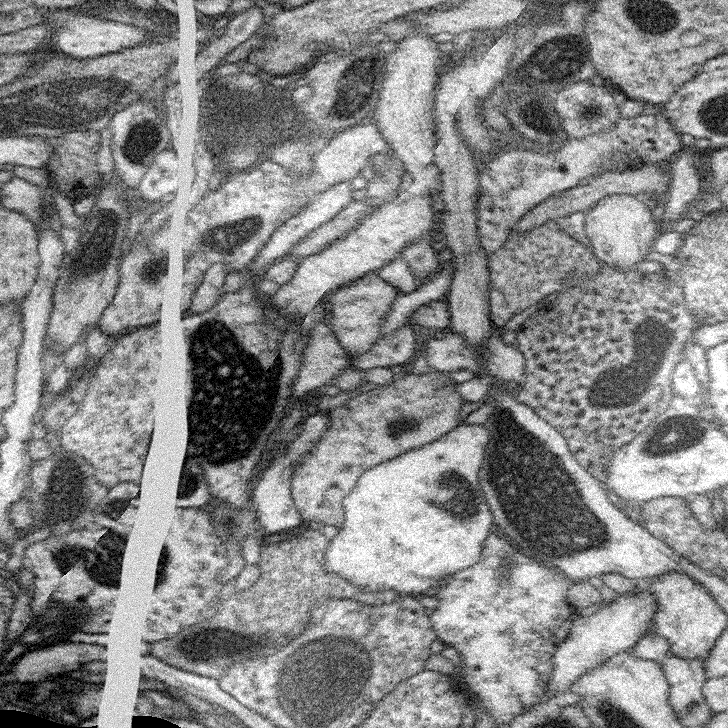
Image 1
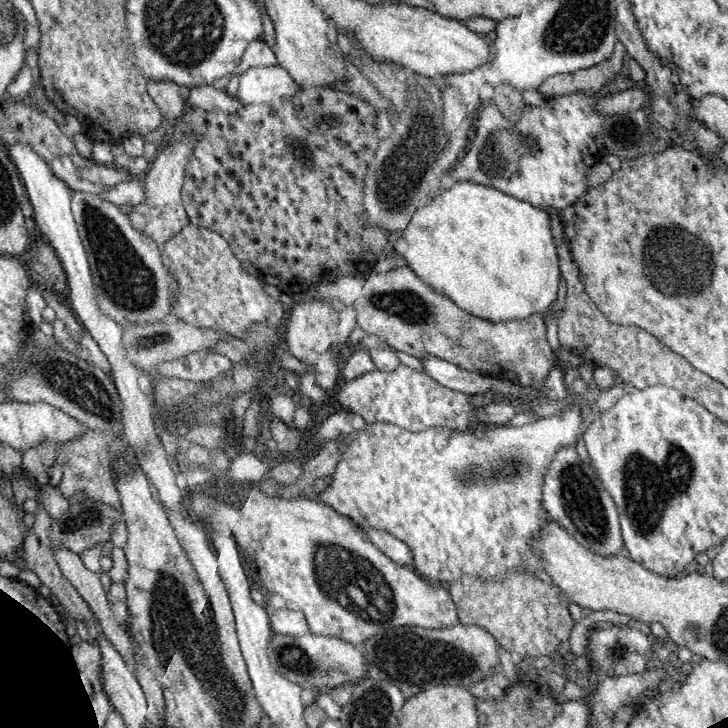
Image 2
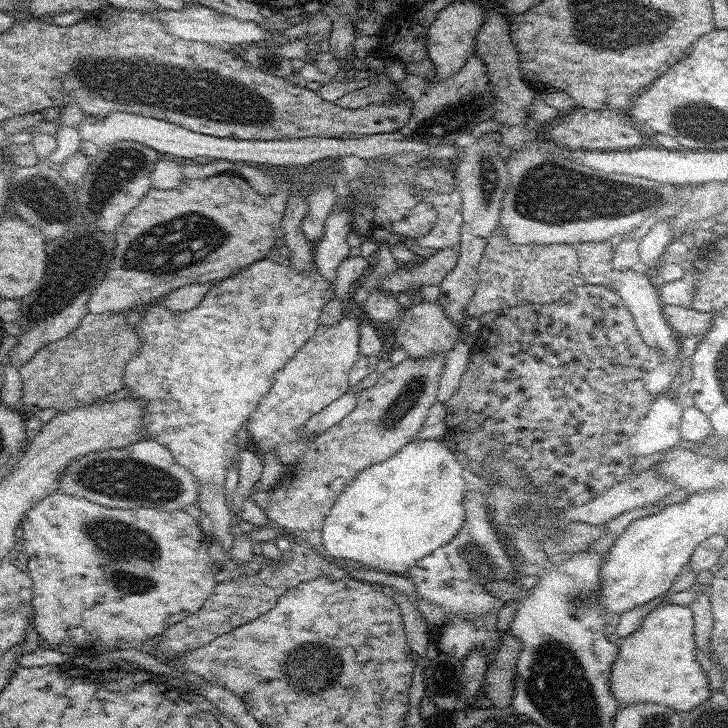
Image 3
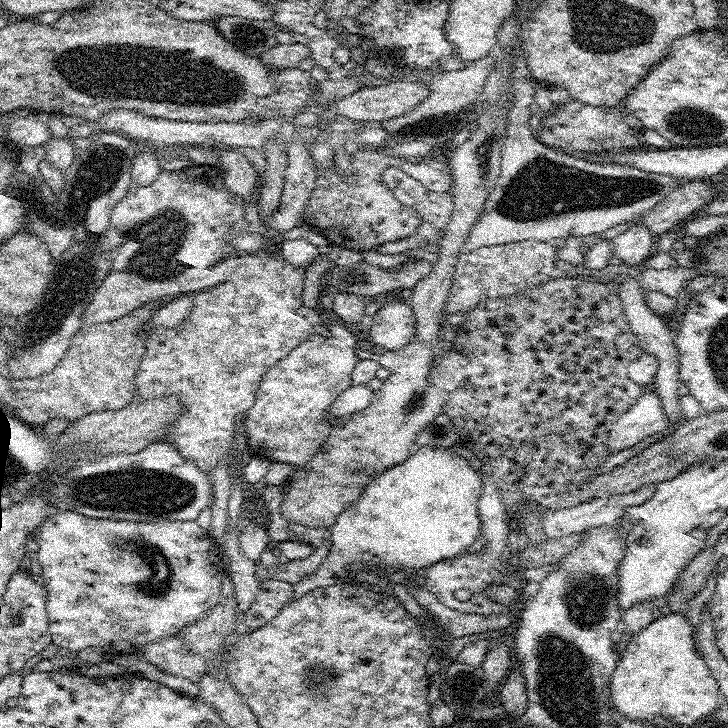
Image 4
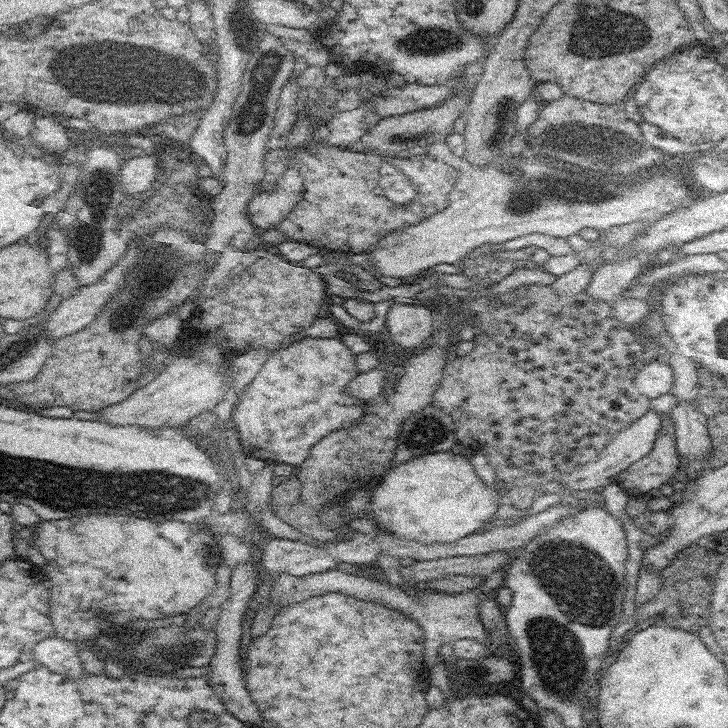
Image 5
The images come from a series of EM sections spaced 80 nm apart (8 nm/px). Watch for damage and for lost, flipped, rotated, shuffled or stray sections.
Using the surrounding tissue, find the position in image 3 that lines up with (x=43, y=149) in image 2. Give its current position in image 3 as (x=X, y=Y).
(x=713, y=186)

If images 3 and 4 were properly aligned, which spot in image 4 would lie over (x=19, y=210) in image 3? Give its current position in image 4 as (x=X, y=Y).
(x=23, y=218)

